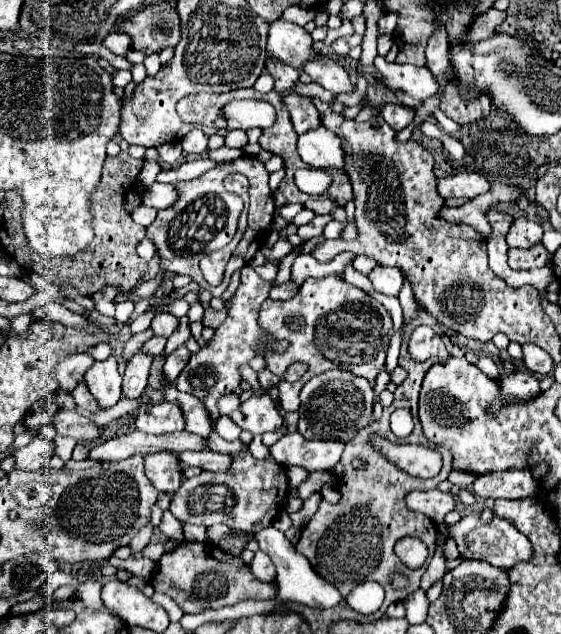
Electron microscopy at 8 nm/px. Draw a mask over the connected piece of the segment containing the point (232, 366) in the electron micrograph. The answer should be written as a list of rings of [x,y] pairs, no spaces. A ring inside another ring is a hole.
[[[250,265],[241,269],[240,287],[234,295],[234,303],[228,311],[226,321],[214,331],[214,337],[206,345],[200,347],[200,351],[192,353],[188,365],[182,369],[182,373],[176,379],[176,387],[180,391],[194,393],[206,403],[210,415],[214,415],[214,421],[220,417],[220,413],[214,407],[216,399],[240,387],[242,383],[240,367],[248,365],[248,361],[258,355],[258,345],[264,345],[264,351],[278,351],[278,353],[290,347],[288,341],[278,341],[278,339],[272,341],[270,335],[266,335],[266,331],[258,325],[258,313],[260,313],[262,303],[268,299],[270,289],[272,289],[272,283],[256,275],[256,271]]]

